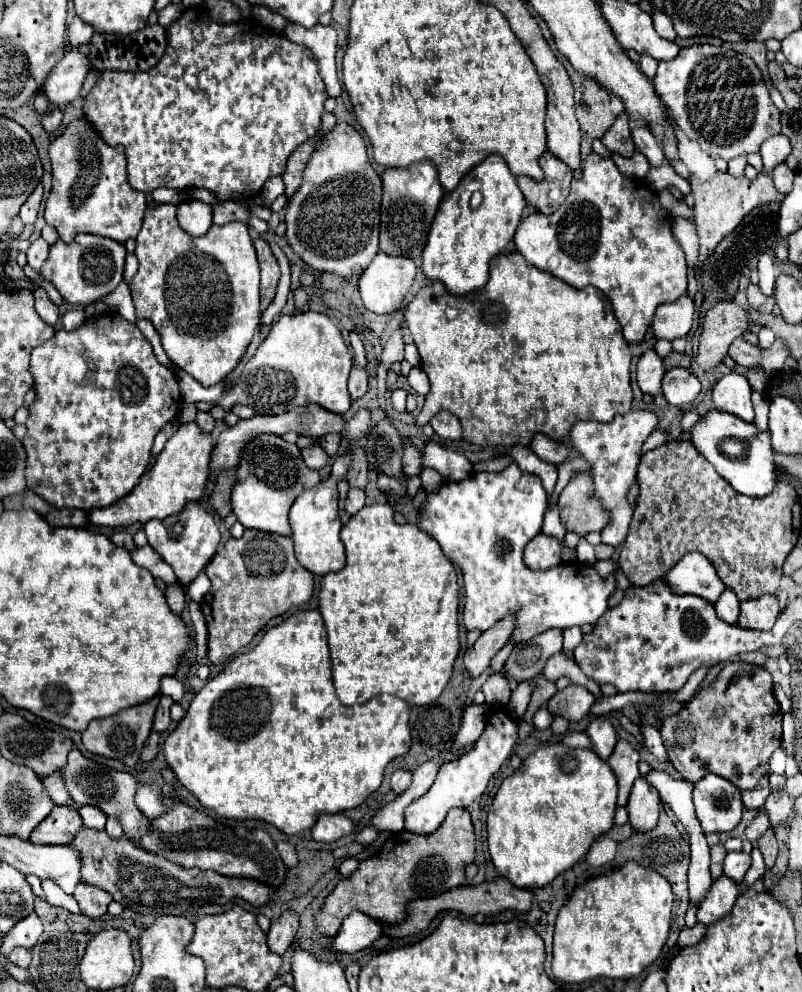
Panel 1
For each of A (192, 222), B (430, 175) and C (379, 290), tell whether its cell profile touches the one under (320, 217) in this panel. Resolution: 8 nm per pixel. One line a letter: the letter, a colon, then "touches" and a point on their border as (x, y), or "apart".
A: apart
B: touches (380, 212)
C: touches (368, 263)

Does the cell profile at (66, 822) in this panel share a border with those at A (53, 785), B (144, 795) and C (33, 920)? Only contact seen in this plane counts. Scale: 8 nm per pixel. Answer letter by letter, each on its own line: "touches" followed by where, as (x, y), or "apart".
A: touches (67, 806)
B: apart
C: apart

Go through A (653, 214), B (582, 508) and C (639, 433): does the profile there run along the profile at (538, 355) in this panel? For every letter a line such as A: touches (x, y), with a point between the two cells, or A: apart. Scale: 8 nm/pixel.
A: touches (578, 288)
B: apart
C: touches (595, 420)

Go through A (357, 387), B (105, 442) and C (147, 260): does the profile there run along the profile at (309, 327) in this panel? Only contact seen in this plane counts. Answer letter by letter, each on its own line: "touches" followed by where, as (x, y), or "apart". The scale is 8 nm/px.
A: touches (347, 384)
B: touches (178, 386)
C: touches (198, 380)

